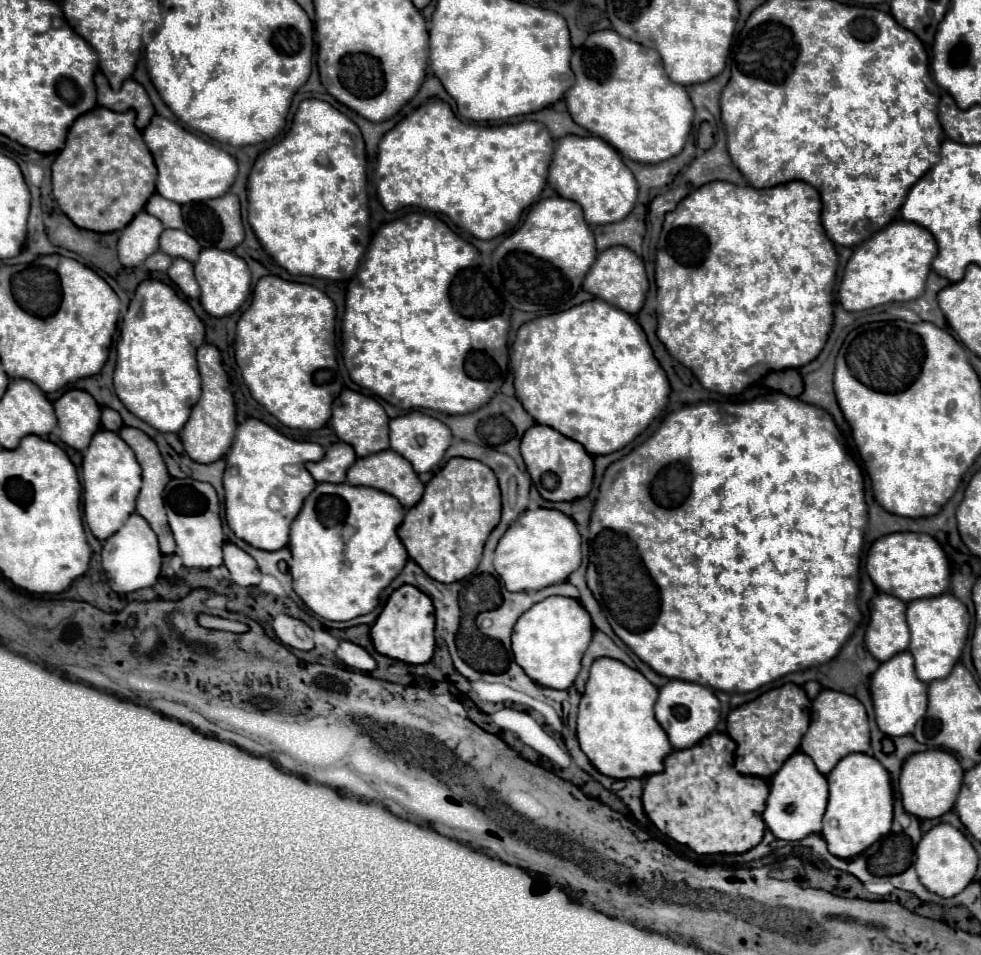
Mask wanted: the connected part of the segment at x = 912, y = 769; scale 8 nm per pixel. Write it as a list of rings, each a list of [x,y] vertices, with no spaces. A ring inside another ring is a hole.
[[[930,749],[922,753],[914,753],[908,757],[904,763],[902,775],[900,775],[900,793],[902,793],[902,803],[904,809],[920,819],[934,819],[944,815],[954,807],[956,795],[962,785],[962,767],[958,759],[942,749]]]

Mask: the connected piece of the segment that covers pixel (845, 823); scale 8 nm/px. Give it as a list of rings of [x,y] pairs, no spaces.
[[[850,753],[848,757],[840,759],[826,777],[830,783],[830,797],[828,809],[824,813],[822,837],[826,839],[828,851],[832,855],[852,859],[892,827],[894,790],[890,775],[884,765],[876,761],[876,757],[868,753]]]

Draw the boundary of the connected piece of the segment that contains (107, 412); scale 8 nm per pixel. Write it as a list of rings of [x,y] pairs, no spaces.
[[[104,407],[102,409],[102,427],[108,429],[108,431],[120,431],[122,427],[122,417],[118,415],[118,411],[110,409],[110,407]]]

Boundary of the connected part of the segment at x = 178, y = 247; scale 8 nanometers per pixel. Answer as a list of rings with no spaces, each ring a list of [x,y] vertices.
[[[164,229],[160,235],[160,251],[168,253],[170,257],[184,257],[186,261],[194,263],[200,253],[200,245],[182,229]]]

